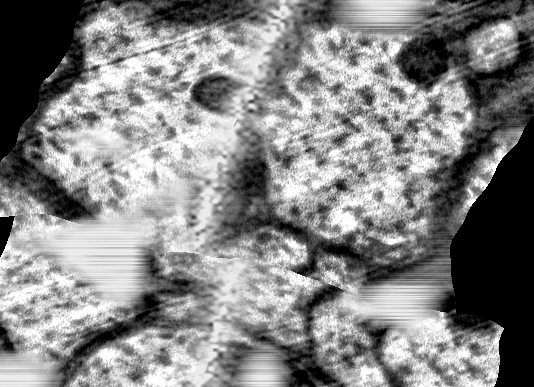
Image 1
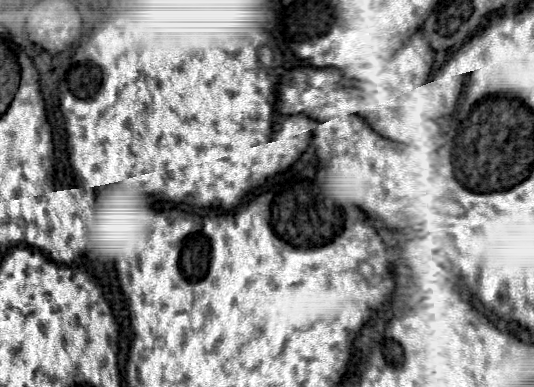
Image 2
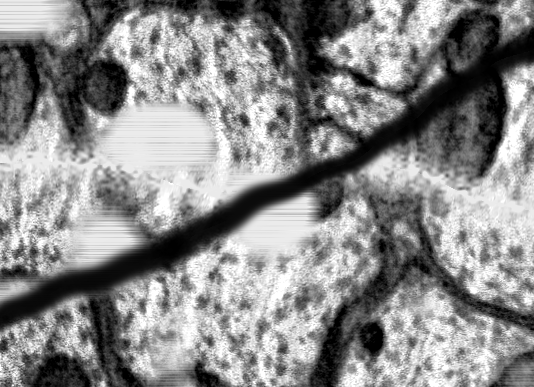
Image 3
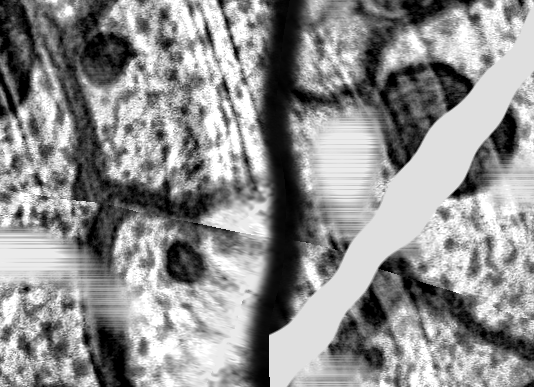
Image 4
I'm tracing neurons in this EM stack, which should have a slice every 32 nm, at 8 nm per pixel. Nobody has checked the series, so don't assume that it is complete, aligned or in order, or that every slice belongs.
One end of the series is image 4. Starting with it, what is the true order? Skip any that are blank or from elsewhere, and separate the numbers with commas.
4, 3, 1, 2

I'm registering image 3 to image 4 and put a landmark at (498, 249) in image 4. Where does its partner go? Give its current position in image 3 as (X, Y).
(504, 241)

